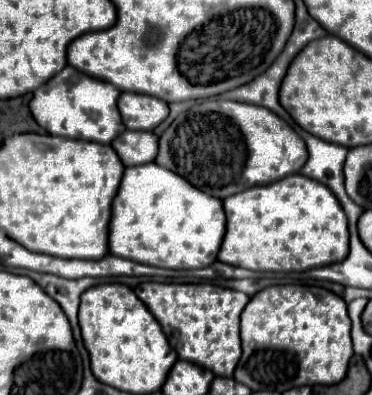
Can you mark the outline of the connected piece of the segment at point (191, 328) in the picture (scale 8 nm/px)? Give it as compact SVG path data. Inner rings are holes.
M144 281L136 289L138 299L152 311L156 321L164 323L164 335L180 359L208 367L214 375L232 377L242 354L240 313L248 303L248 295L234 289L199 283L166 283Z

